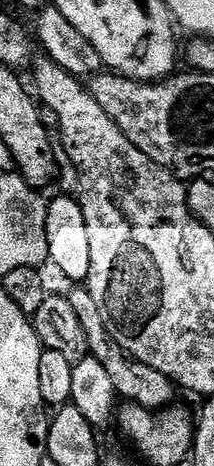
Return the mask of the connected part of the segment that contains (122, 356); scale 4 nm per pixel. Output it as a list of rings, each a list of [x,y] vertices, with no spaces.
[[[81,284],[74,285],[72,289],[73,291],[68,291],[67,297],[71,308],[75,308],[75,316],[79,316],[79,324],[89,341],[91,356],[95,360],[99,360],[99,364],[103,364],[103,368],[115,390],[117,386],[118,392],[125,397],[124,401],[126,403],[142,406],[148,410],[166,409],[174,401],[173,390],[175,391],[175,383],[167,376],[163,376],[163,372],[155,372],[155,368],[151,368],[142,362],[133,361],[109,337],[107,324],[103,324],[103,316],[99,316],[99,304],[95,304],[95,296],[91,296],[91,292]]]

